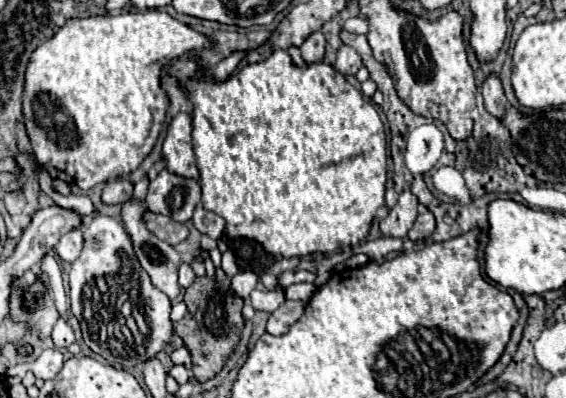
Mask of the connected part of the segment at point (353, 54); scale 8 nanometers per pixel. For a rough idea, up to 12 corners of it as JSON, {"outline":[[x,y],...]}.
{"outline":[[346,44],[338,48],[334,68],[356,74],[362,66],[358,52]]}

